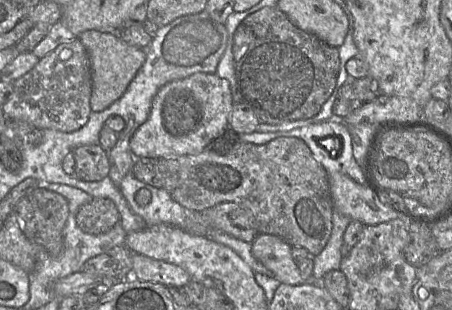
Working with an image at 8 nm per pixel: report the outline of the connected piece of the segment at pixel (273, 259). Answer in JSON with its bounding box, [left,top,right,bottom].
[251,234,305,285]

